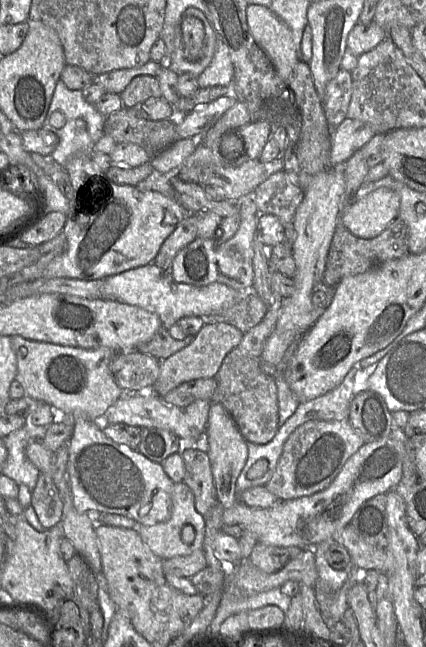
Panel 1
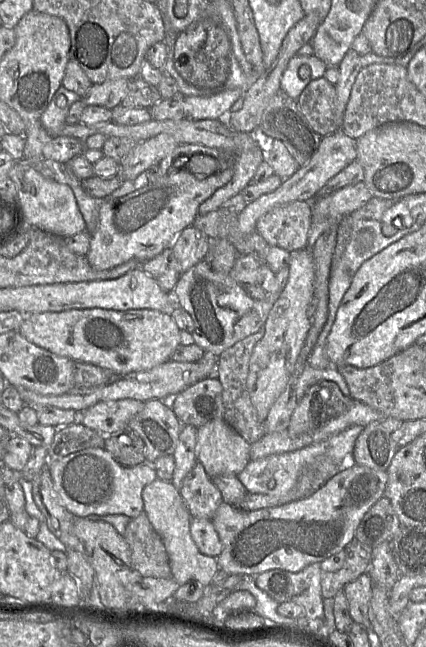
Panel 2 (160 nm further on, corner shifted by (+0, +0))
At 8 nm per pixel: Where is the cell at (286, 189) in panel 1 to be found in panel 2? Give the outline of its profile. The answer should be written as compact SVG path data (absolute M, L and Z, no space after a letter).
M294 201L274 207L256 225L269 246L288 252L310 247L311 202Z

